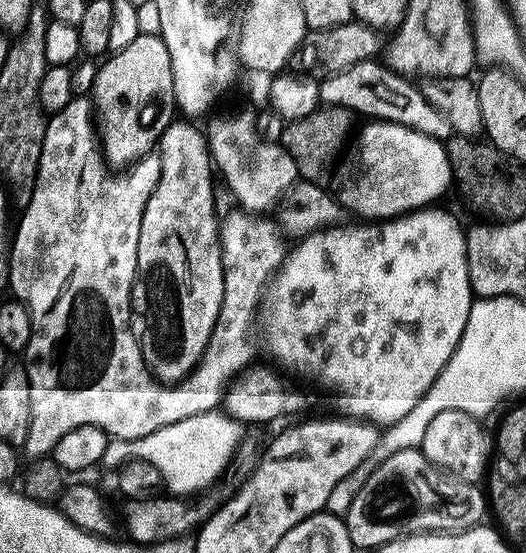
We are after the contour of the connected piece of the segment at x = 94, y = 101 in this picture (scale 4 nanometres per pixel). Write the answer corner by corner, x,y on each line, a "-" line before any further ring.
142,33
134,37
134,41
130,41
130,45
126,45
121,51
111,52
104,61
104,64
101,62
96,68
96,76
90,92
90,102
94,108
94,127
98,132
98,147
102,152
104,163
109,168
128,169
139,163
145,155
153,154
154,148
160,142
161,133
174,122
174,112
177,110
176,99
166,99
160,101
160,111
164,111
164,115
156,119
154,127
150,127
150,131
138,131
138,129
134,131
136,111
144,103
150,89
154,91
160,87
160,95
176,97
170,53
159,34

